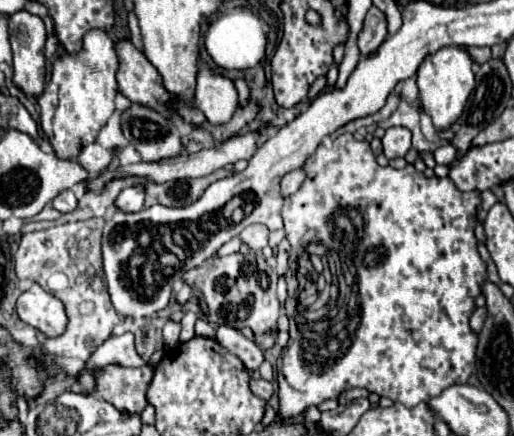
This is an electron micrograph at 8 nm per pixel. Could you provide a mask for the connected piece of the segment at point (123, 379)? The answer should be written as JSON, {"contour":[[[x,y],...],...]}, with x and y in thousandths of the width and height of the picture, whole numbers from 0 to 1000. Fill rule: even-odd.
{"contour":[[[212,835],[185,853],[185,904],[216,922],[239,945],[274,945],[282,917],[282,894],[298,867],[298,844],[243,844],[232,835]]]}

